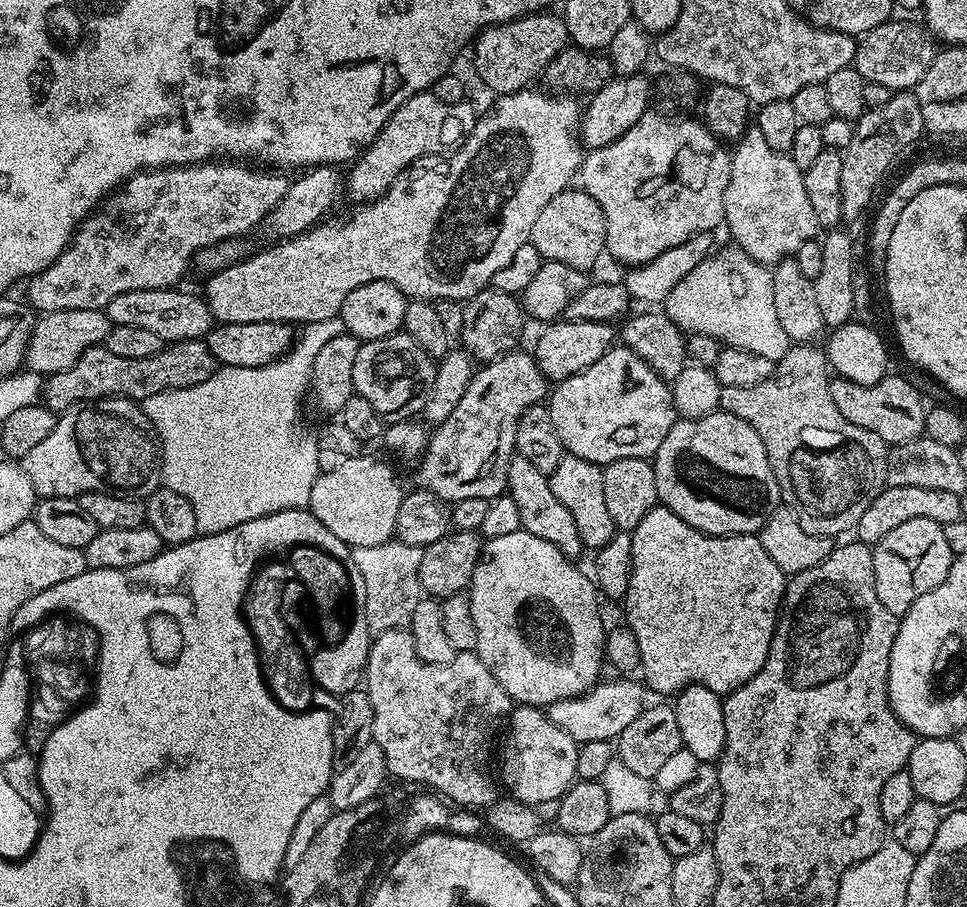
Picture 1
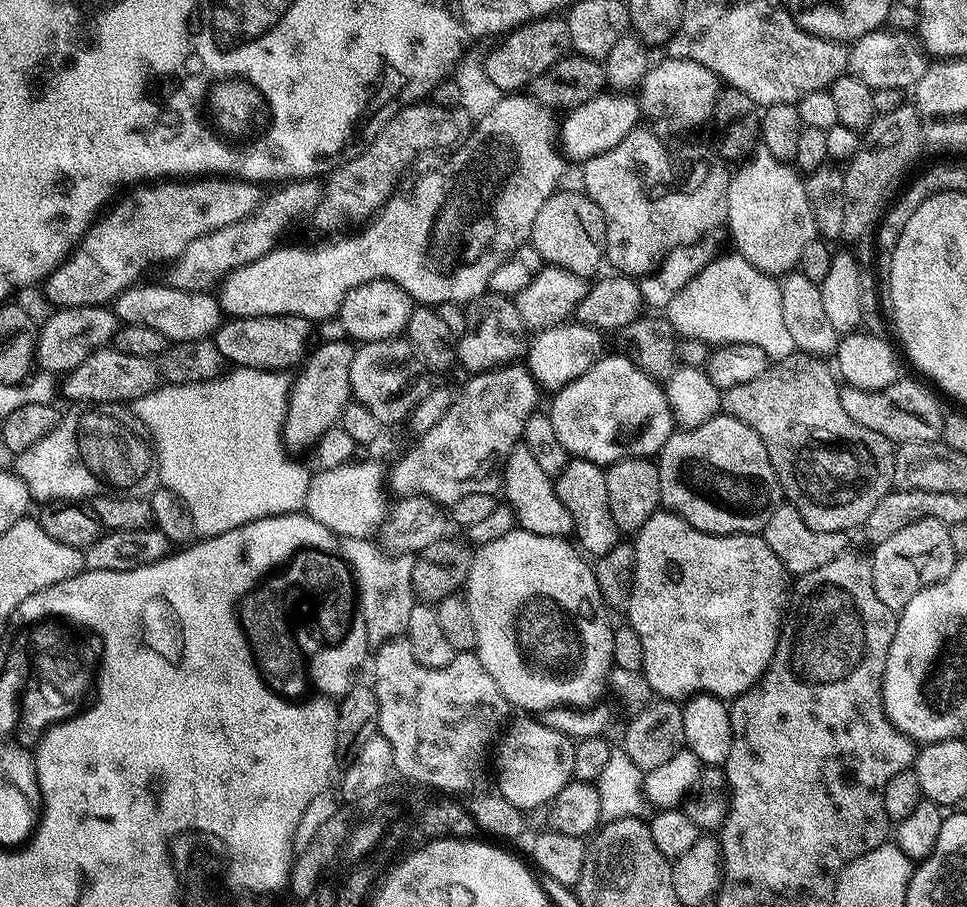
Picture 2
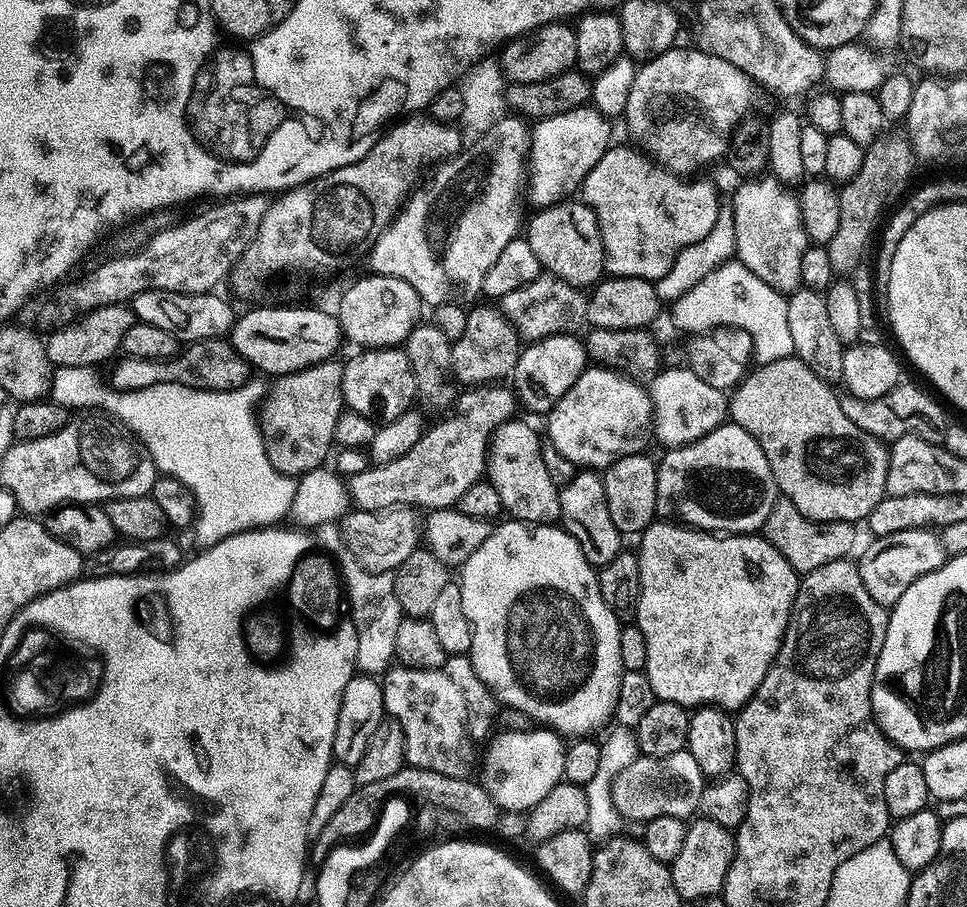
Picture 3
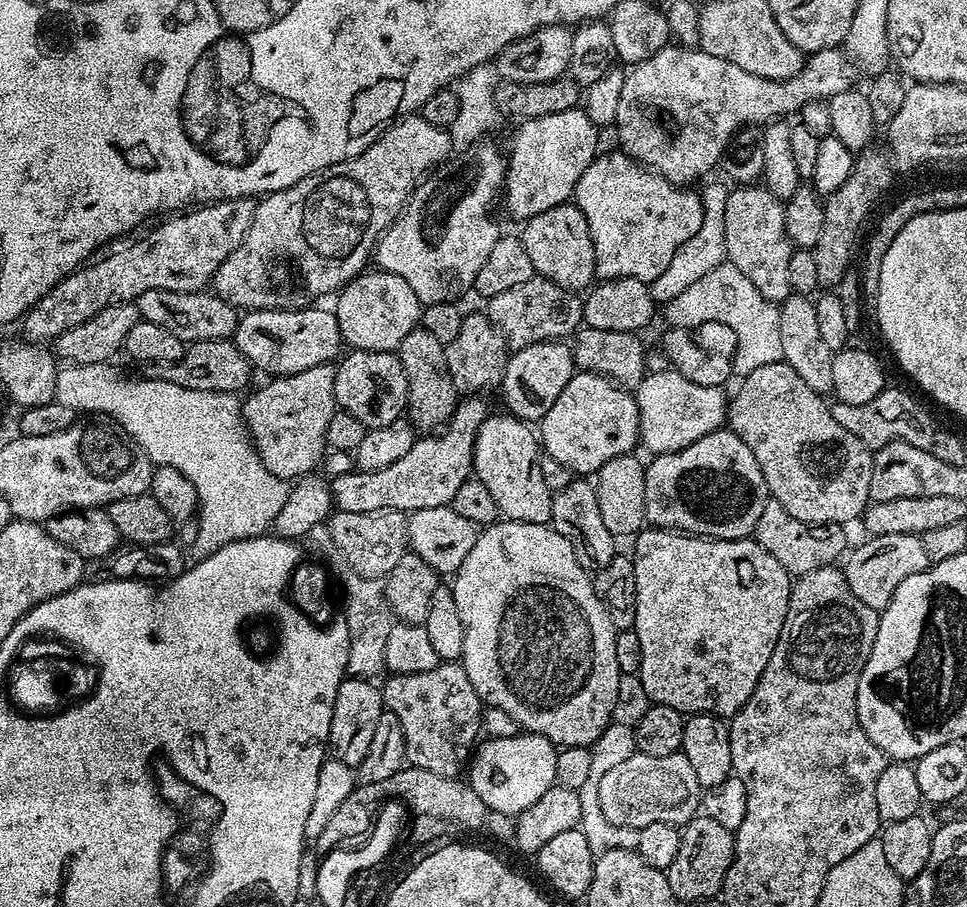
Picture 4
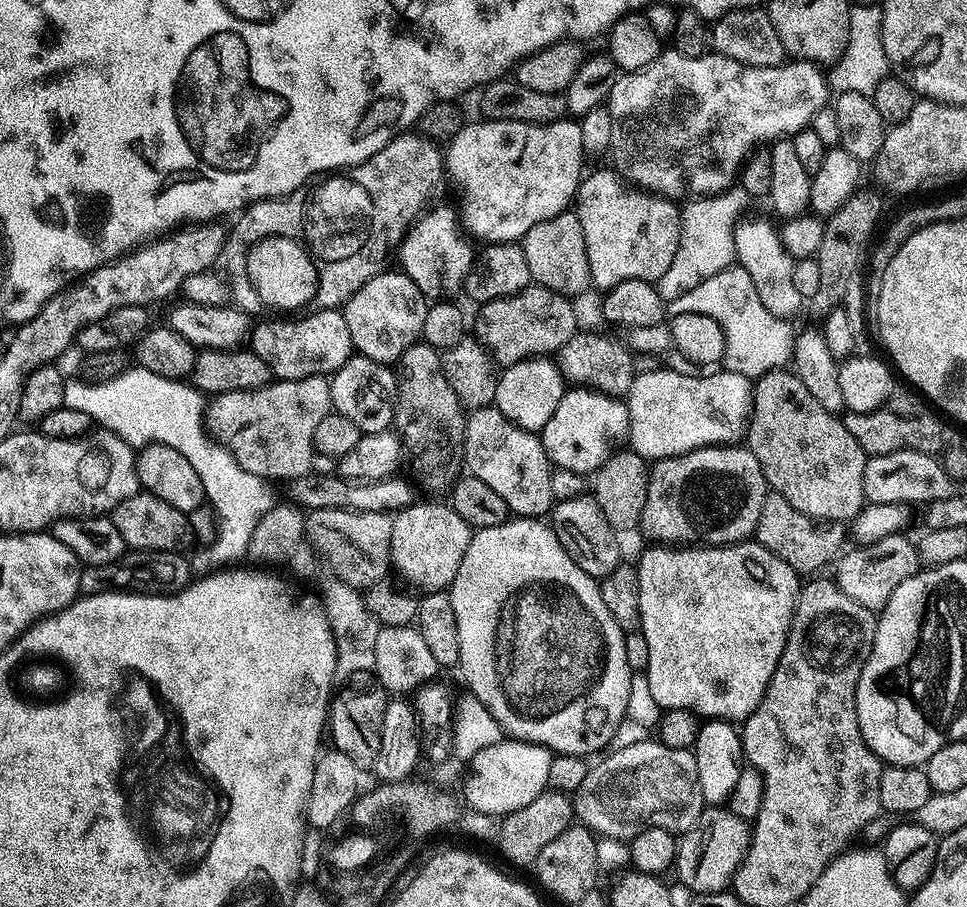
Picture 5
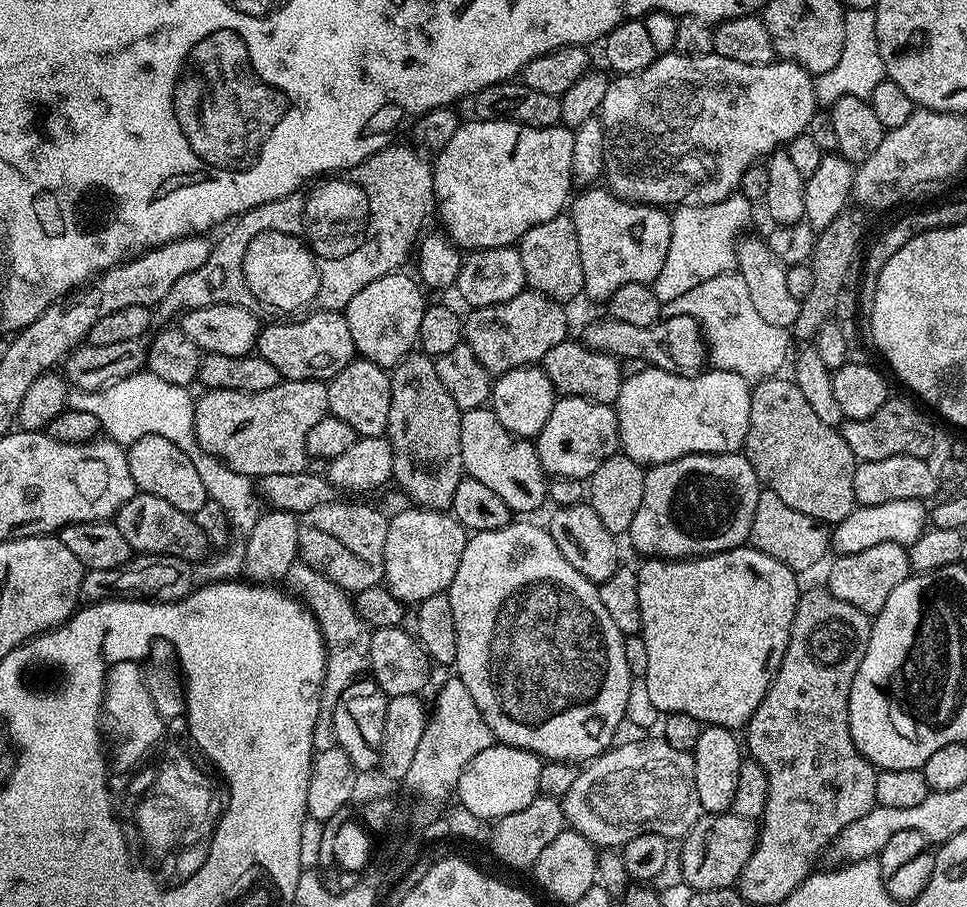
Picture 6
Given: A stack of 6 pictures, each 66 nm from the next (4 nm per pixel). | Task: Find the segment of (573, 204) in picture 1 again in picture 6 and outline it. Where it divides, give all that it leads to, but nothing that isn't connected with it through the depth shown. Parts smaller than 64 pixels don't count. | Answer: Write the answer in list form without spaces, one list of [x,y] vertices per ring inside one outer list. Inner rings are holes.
[[[561,214],[550,218],[550,222],[542,222],[526,230],[526,234],[518,241],[518,247],[531,291],[561,302],[569,302],[568,300],[583,293],[582,254],[578,248],[578,234],[574,230],[571,215]]]

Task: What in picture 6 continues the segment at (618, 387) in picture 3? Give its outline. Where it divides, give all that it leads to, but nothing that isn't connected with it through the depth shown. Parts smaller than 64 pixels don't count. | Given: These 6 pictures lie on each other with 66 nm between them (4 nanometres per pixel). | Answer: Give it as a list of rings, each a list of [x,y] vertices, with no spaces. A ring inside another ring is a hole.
[[[563,396],[557,399],[550,418],[546,418],[546,426],[542,426],[534,443],[538,458],[549,477],[587,481],[594,474],[594,470],[598,470],[598,466],[602,466],[606,458],[617,455],[620,448],[620,423],[616,417],[616,409],[613,405],[599,404],[581,396]]]

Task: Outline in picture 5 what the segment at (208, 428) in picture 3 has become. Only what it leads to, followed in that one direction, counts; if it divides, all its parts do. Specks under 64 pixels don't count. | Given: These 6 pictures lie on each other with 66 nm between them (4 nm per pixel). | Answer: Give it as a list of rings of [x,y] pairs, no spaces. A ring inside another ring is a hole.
[[[139,366],[131,367],[125,372],[118,373],[113,380],[104,380],[101,384],[91,384],[88,380],[65,379],[64,407],[70,410],[82,410],[82,414],[89,416],[99,427],[119,434],[133,450],[141,450],[151,444],[164,444],[166,447],[172,447],[178,451],[183,458],[190,462],[191,466],[194,466],[195,473],[202,480],[207,507],[212,507],[217,516],[216,537],[213,538],[212,545],[202,549],[201,552],[191,553],[190,556],[192,570],[197,577],[206,576],[210,572],[243,561],[248,556],[248,547],[255,527],[258,526],[258,522],[262,521],[263,515],[274,505],[272,492],[268,489],[271,488],[269,481],[250,474],[250,470],[246,470],[236,461],[228,447],[217,442],[208,432],[204,433],[204,426],[206,430],[206,400],[192,387],[191,383],[162,378]]]

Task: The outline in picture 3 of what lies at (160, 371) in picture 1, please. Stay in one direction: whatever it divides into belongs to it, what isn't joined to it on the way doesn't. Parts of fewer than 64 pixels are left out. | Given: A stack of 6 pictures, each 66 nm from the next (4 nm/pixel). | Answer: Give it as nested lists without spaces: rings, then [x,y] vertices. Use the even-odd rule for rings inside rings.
[[[224,338],[191,341],[187,346],[181,347],[169,360],[147,360],[146,358],[124,356],[117,359],[111,368],[112,381],[110,384],[117,392],[146,390],[146,386],[158,386],[159,384],[181,384],[191,388],[225,392],[231,388],[241,388],[250,379],[249,364],[234,351],[231,343]]]

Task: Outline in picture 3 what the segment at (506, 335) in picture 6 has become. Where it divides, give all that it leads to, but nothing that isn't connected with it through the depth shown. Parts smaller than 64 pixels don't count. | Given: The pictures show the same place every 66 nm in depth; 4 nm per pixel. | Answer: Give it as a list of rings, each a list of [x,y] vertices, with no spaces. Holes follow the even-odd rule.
[[[547,274],[534,278],[534,282],[526,282],[526,286],[518,286],[518,290],[510,290],[510,294],[498,300],[500,311],[524,342],[579,333],[579,328],[586,324],[587,305],[588,297],[581,289],[570,286],[570,282],[562,278]]]

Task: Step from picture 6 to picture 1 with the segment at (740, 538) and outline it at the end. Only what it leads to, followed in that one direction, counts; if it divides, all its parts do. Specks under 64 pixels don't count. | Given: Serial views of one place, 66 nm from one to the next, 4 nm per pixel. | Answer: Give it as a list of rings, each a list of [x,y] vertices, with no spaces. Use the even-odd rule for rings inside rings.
[[[717,410],[708,416],[677,419],[670,434],[666,434],[662,446],[658,446],[654,467],[659,503],[678,514],[678,518],[685,520],[690,526],[711,536],[759,533],[770,514],[774,514],[774,510],[782,504],[780,487],[770,466],[766,446],[762,446],[762,438],[758,438],[754,426],[723,410]]]

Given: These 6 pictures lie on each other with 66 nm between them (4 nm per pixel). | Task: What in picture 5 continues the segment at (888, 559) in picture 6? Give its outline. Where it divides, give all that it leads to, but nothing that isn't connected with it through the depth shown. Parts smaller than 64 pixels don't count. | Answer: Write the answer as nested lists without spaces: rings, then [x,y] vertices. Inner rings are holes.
[[[897,534],[882,538],[873,544],[860,544],[855,547],[849,547],[835,561],[836,585],[840,587],[842,594],[854,598],[858,606],[866,606],[871,612],[879,613],[886,606],[886,602],[890,602],[890,594],[894,594],[894,590],[898,590],[898,586],[902,586],[906,578],[921,571],[922,563],[917,545],[912,540],[908,541],[904,534]]]

